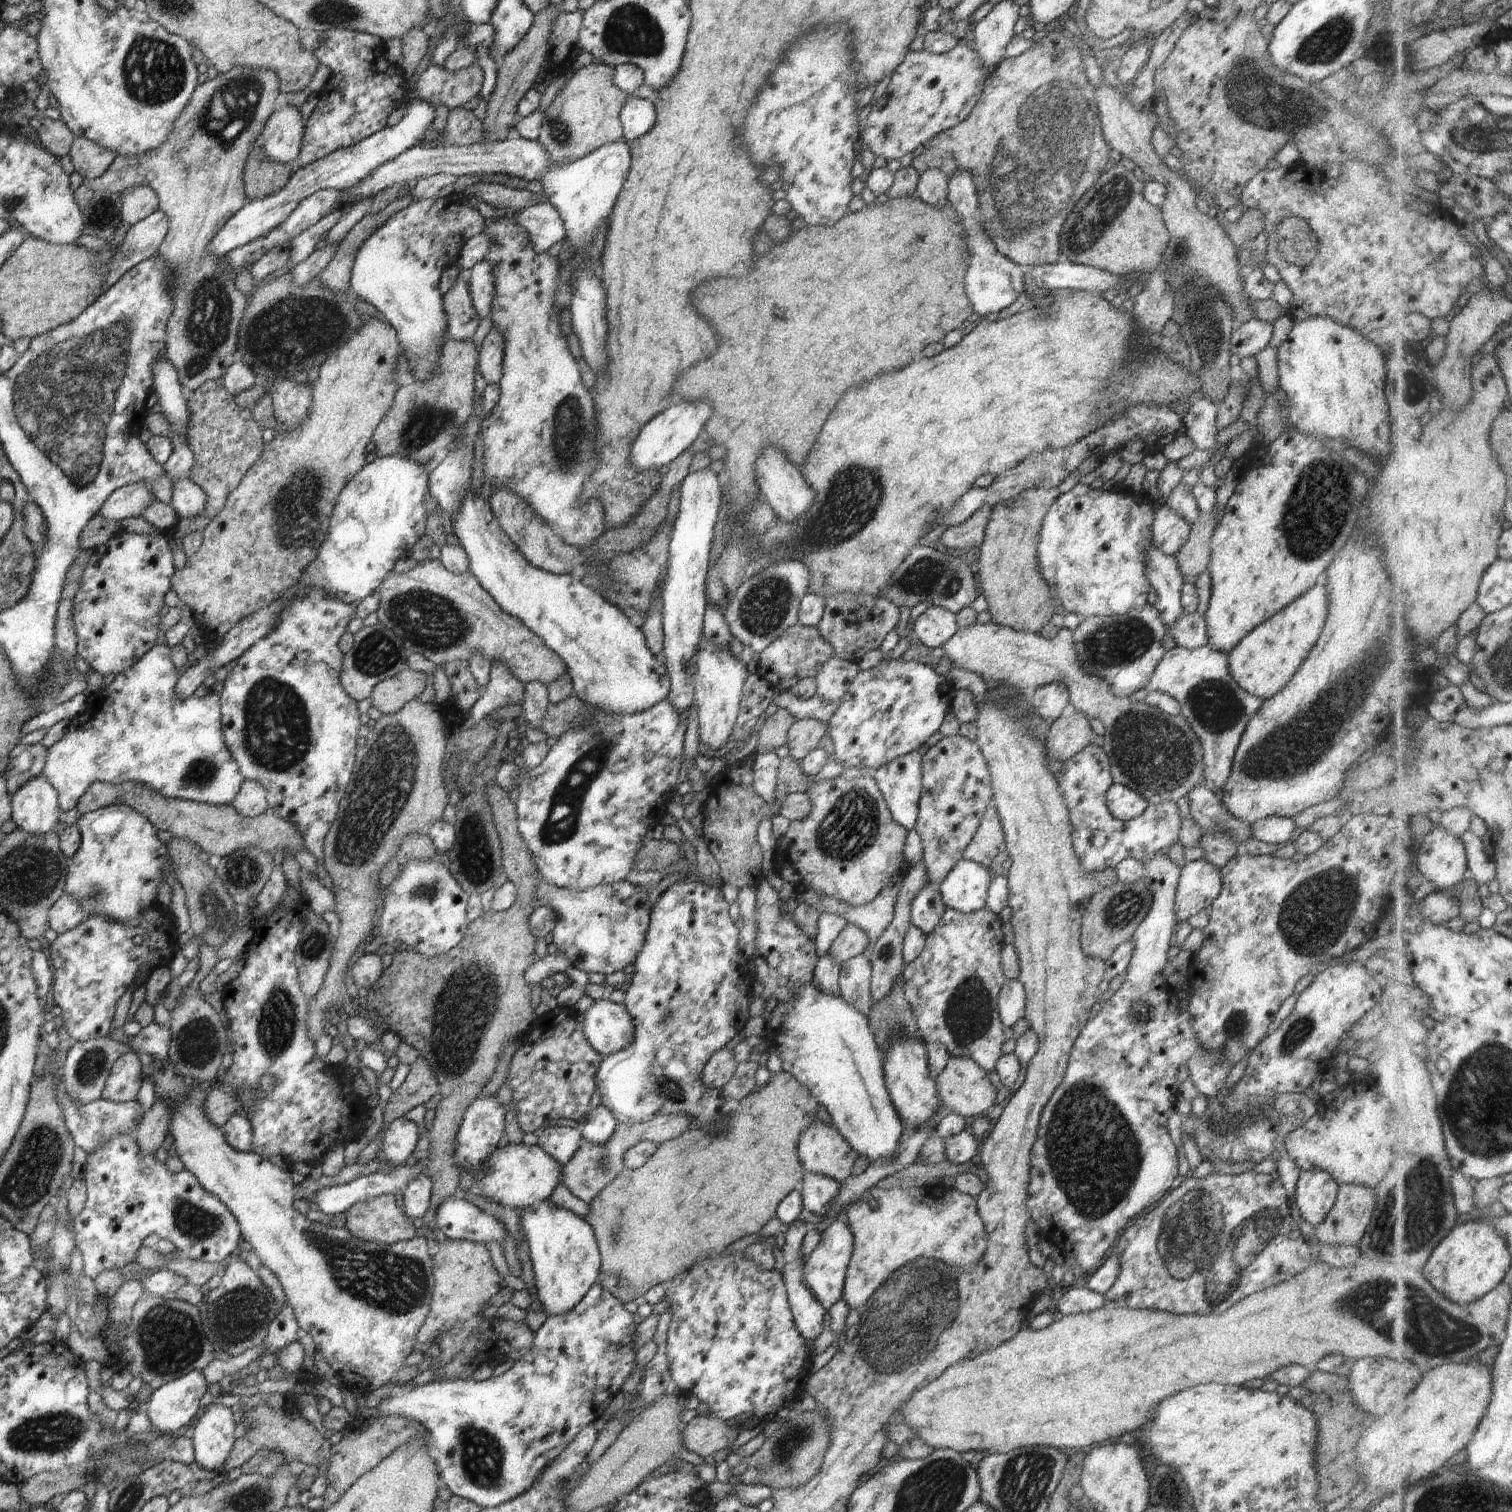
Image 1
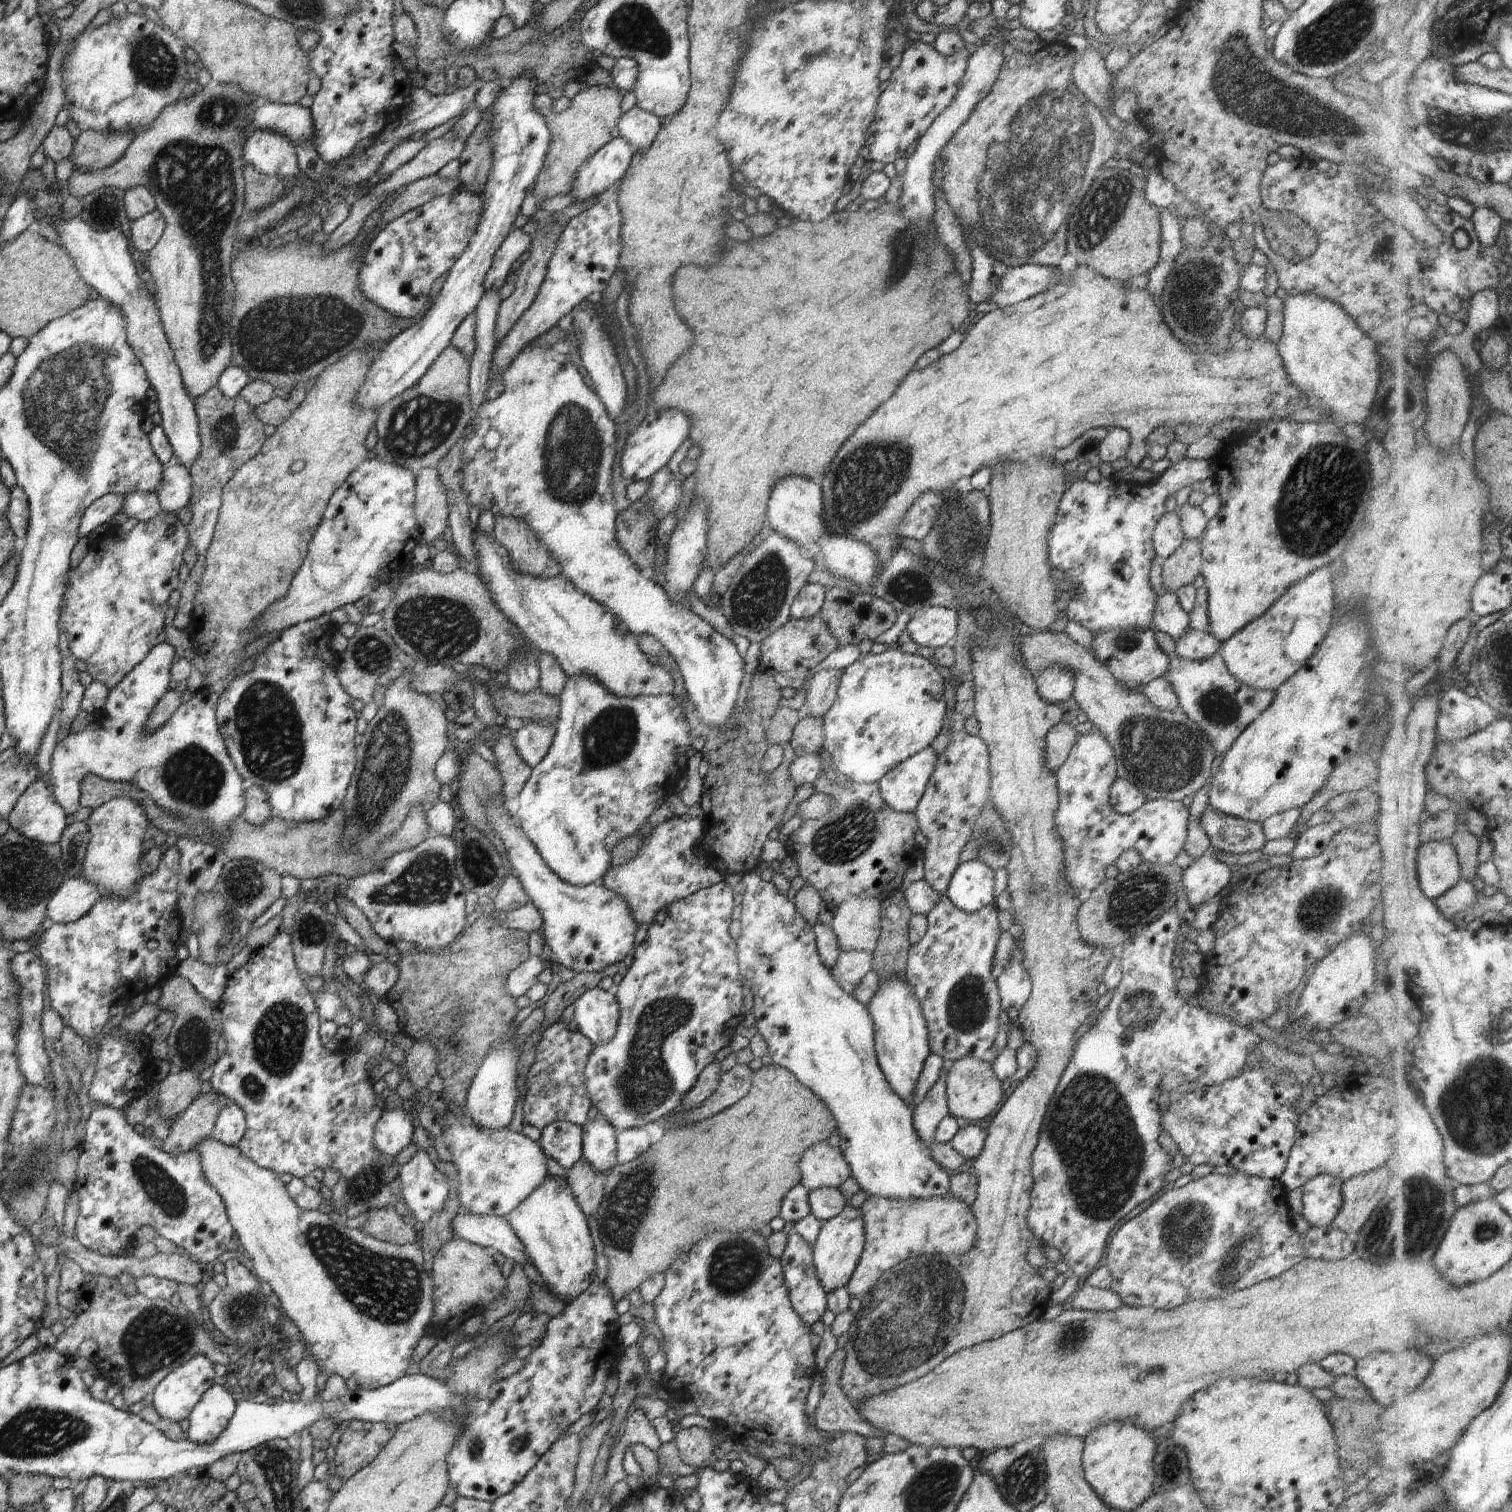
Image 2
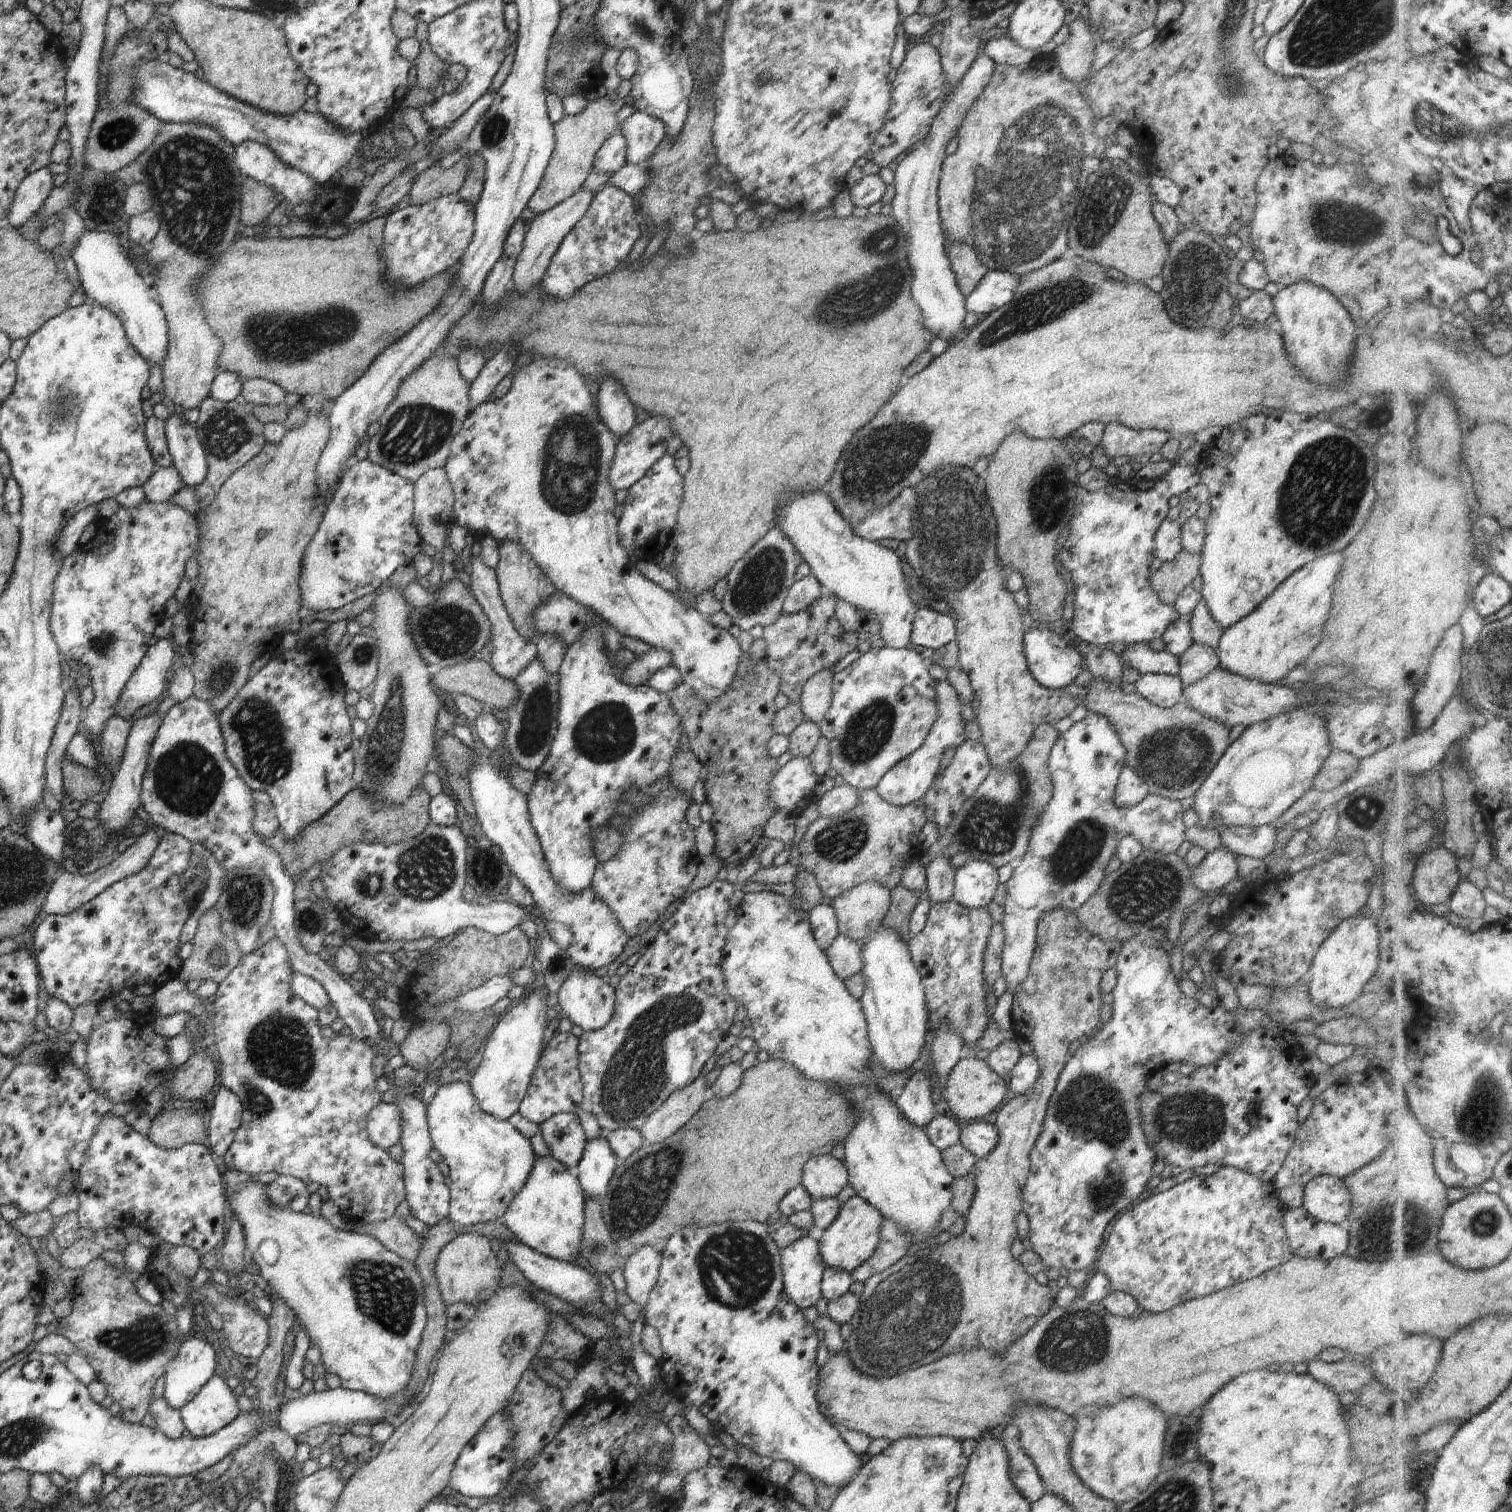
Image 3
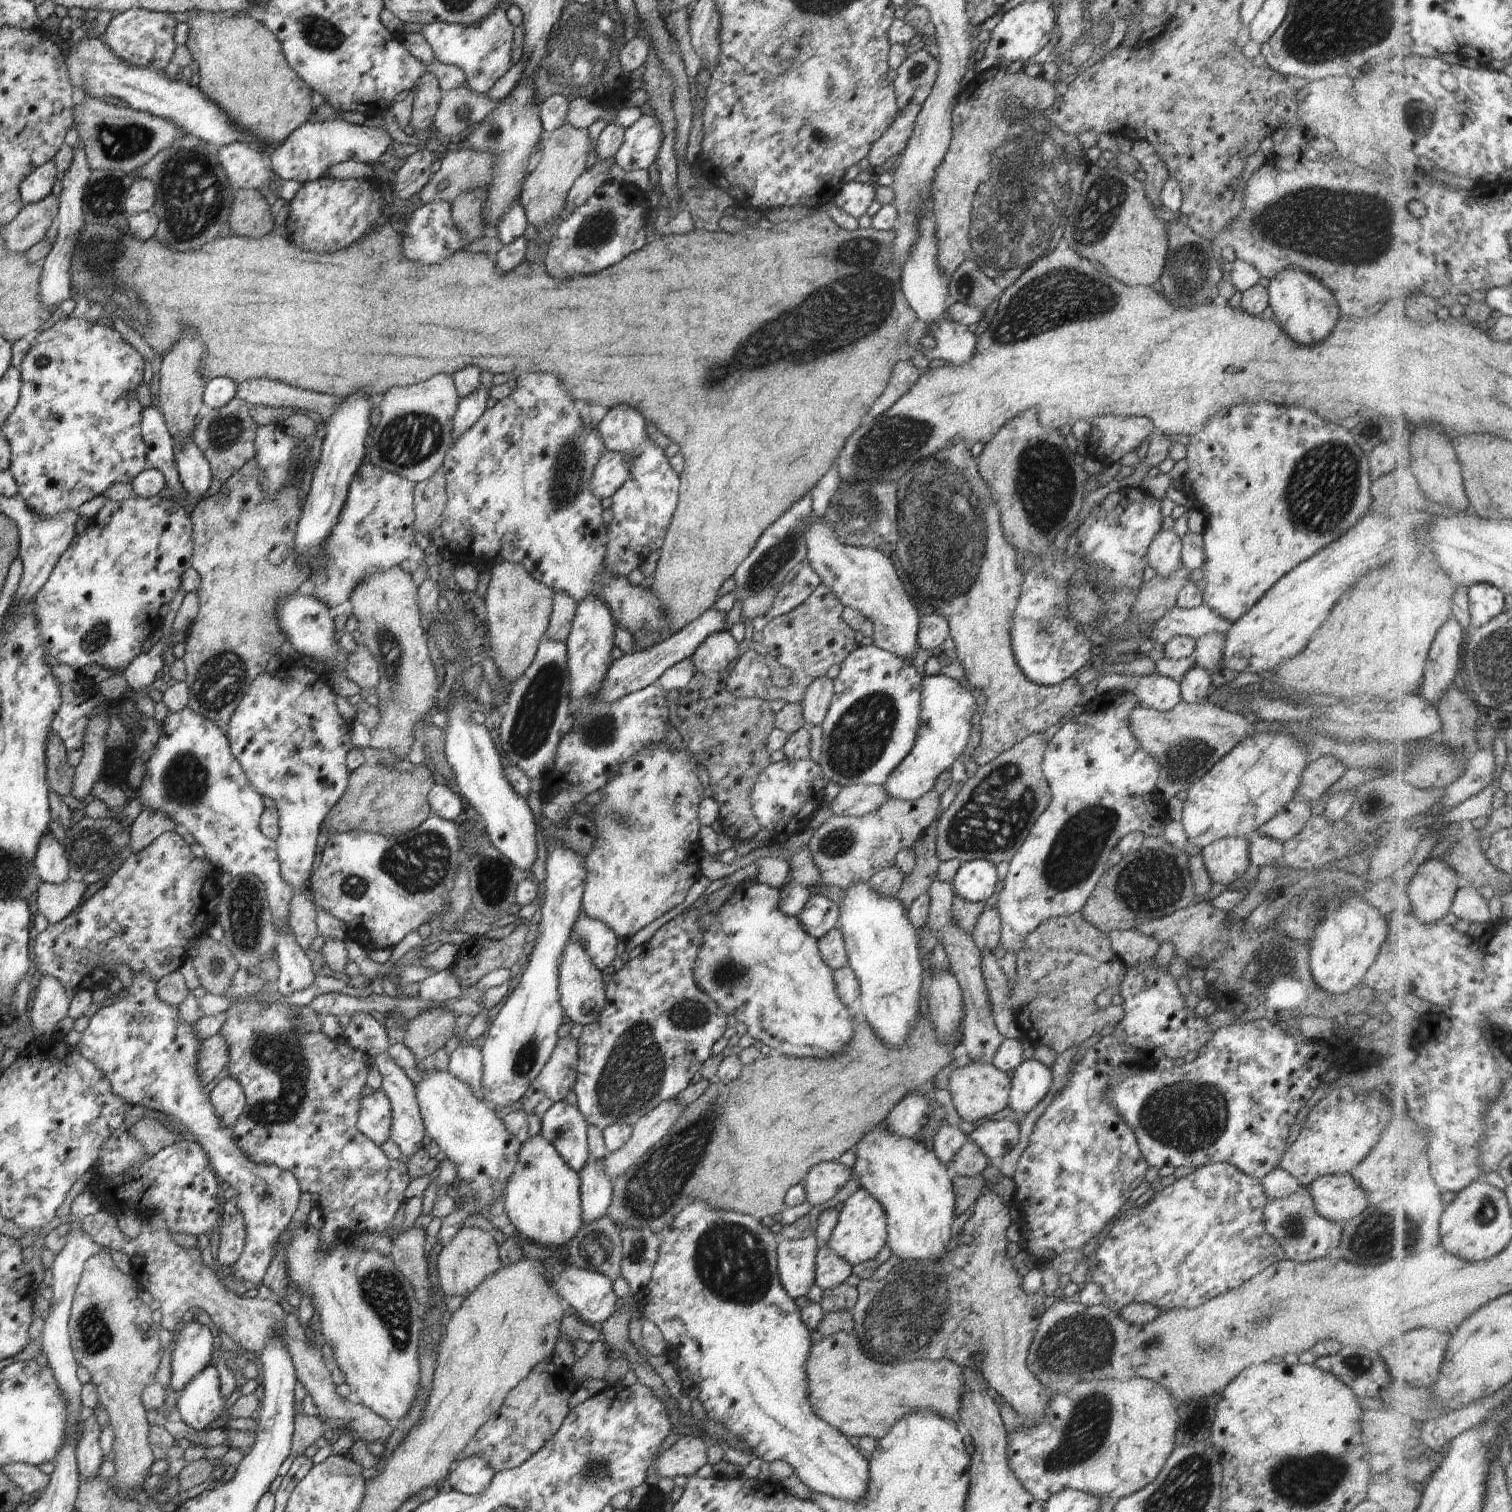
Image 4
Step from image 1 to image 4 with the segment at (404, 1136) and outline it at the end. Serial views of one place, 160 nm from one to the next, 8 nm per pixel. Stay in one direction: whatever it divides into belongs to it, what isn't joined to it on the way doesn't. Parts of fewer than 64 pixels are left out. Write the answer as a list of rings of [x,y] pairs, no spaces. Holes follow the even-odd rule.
[[[374,1090],[360,1100],[357,1128],[378,1147],[388,1141],[391,1123],[391,1101],[384,1090]]]

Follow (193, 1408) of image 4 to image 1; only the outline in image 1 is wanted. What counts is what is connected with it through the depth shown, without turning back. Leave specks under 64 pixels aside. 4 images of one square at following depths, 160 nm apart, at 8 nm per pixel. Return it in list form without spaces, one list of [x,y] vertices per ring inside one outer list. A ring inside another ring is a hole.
[[[214,1400],[207,1410],[203,1410],[198,1423],[190,1429],[188,1435],[195,1450],[195,1462],[203,1469],[221,1472],[238,1437],[238,1424],[234,1410],[215,1402]]]

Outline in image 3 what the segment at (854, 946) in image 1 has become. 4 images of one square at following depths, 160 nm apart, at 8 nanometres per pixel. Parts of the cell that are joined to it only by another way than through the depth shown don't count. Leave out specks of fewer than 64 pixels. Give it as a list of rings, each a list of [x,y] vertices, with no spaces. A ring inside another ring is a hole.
[[[864,882],[829,901],[836,912],[839,934],[864,942],[886,917],[892,892],[878,882]]]

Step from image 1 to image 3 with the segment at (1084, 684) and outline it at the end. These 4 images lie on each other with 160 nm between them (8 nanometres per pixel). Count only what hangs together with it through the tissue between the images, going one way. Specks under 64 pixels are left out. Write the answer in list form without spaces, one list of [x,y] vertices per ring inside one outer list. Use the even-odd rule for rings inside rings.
[[[1094,680],[1085,699],[1089,713],[1108,718],[1122,746],[1126,748],[1126,764],[1146,782],[1149,796],[1181,801],[1196,794],[1208,774],[1230,746],[1230,726],[1202,716],[1188,704],[1179,703],[1162,709],[1138,694],[1124,694],[1120,682]]]

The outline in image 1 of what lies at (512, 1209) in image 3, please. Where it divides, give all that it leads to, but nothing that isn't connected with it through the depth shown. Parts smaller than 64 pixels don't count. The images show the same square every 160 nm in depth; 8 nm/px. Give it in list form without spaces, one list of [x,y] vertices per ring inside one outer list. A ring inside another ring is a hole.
[[[550,1198],[529,1207],[522,1216],[520,1215],[520,1224],[522,1232],[525,1234],[524,1240],[528,1245],[534,1284],[536,1284],[538,1300],[542,1304],[542,1309],[548,1317],[570,1312],[586,1296],[586,1292],[597,1283],[601,1273],[601,1256],[592,1227],[583,1218],[576,1216],[574,1212],[554,1206],[550,1202]]]

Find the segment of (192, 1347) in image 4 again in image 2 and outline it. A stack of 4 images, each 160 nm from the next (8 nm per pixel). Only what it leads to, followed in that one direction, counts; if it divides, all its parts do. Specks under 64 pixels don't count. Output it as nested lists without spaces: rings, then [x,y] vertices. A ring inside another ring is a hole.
[[[196,1354],[192,1360],[184,1362],[182,1366],[176,1368],[174,1372],[170,1372],[154,1390],[154,1402],[152,1402],[153,1408],[156,1408],[156,1412],[161,1418],[166,1420],[172,1420],[172,1422],[182,1422],[188,1419],[192,1408],[200,1402],[200,1398],[204,1395],[204,1392],[215,1384],[215,1368],[212,1360],[208,1360],[206,1356],[202,1354]]]

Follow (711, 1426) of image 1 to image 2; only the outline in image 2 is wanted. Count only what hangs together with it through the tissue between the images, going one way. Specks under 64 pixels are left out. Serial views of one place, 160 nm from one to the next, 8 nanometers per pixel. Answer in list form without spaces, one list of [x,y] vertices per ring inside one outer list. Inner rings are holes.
[[[704,1428],[681,1429],[675,1434],[675,1441],[684,1464],[698,1468],[714,1458],[715,1445],[712,1436]]]

